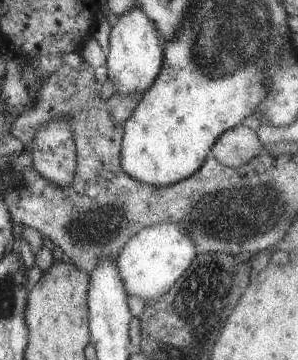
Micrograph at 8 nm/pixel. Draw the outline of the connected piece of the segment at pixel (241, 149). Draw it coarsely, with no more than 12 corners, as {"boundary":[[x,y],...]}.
{"boundary":[[239,124],[219,136],[209,156],[238,168],[264,146]]}

